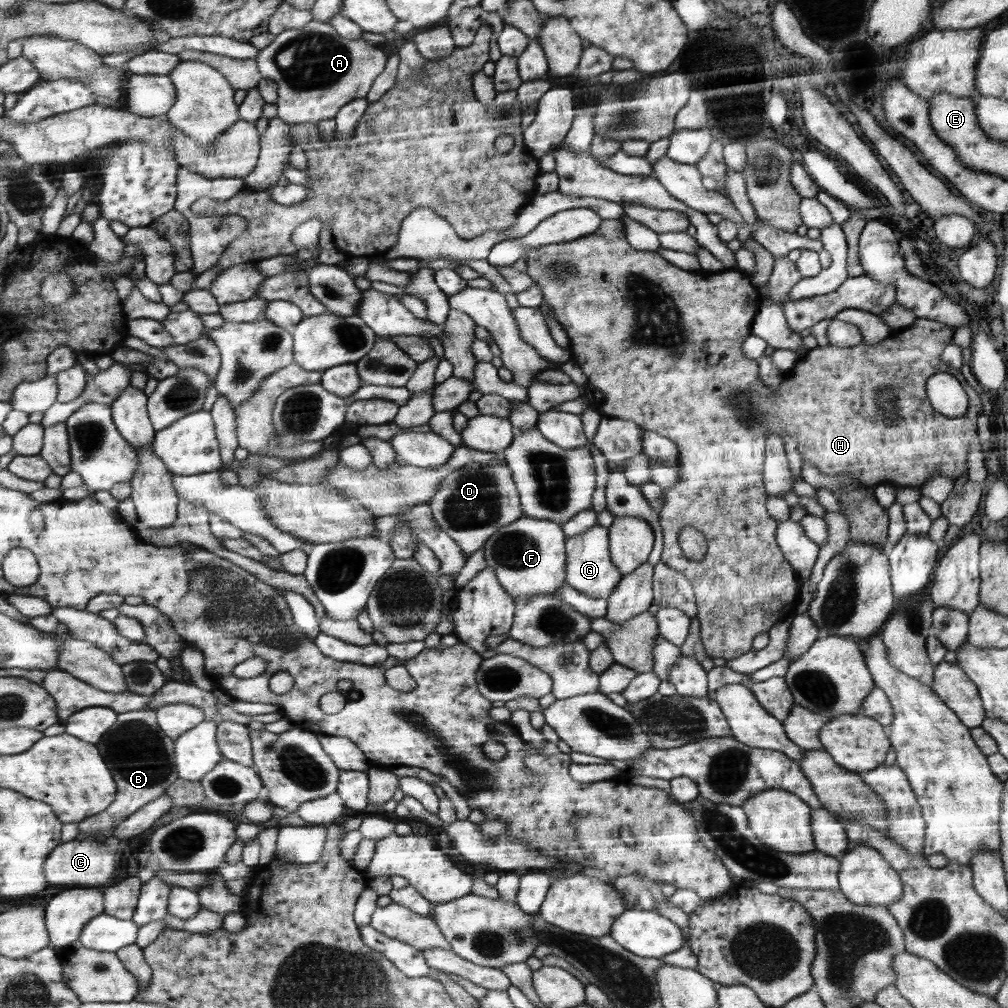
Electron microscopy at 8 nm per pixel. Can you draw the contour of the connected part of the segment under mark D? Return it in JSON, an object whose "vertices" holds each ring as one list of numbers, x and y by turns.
{"vertices":[[500,457,490,464,469,462,463,468,456,469,443,479,436,496,427,503,438,528,446,530,450,538,458,542,466,557,482,548,498,529,512,524,523,513,512,471]]}

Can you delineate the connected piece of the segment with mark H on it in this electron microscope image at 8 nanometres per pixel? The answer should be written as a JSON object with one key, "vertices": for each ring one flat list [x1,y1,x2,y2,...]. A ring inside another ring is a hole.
{"vertices":[[603,219,600,228,592,234,585,235,577,240,547,244,543,247,531,248,524,254,526,261,526,274,539,284,542,291,543,300,550,308,553,308,555,319,563,325,571,340,570,350,575,362,582,368,582,372,588,377,589,383,594,385,603,396,603,401,599,405,600,412,609,418,621,418,625,421,634,421,638,426,645,430,652,430,659,435,673,440,677,444,679,454,675,464,679,478,674,486,664,487,665,494,664,507,659,513,659,523,663,528,663,551,661,562,668,567,683,573,690,585,692,586,697,605,697,620,700,621,701,641,706,654,712,658,724,658,732,660,743,654,749,653,753,648,754,638,768,633,772,629,772,624,768,624,768,616,772,612,782,610,784,606,792,604,796,600,798,592,798,580,792,566,784,559,784,554,778,548,776,541,777,526,779,521,772,518,766,508,766,499,769,494,764,489,764,464,765,456,768,452,766,448,766,433,775,432,782,437,780,430,785,430,798,442,798,452,802,460,812,463,816,468,821,470,822,474,837,474,838,472,851,473,857,477,862,484,872,487,872,484,880,480,892,480,895,484,912,484,918,486,922,484,930,475,944,475,956,480,958,476,968,470,968,449,970,441,978,434,974,432,974,424,978,412,982,410,980,406,980,397,974,389,966,382,961,370,952,368,942,360,942,351,946,345,952,341,954,330,946,326,943,322,928,320,927,318,916,318,915,321,906,328,894,330,891,336,881,340,878,344,857,344,853,347,842,348,839,346,815,347,807,351,804,357,797,361,794,368,790,370,790,377,786,377,781,382,777,390,771,390,762,384,759,379,760,370,758,359,749,360,743,358,744,350,742,345,750,334,750,326,753,326,752,320,757,316,758,304,760,304,760,294,752,286,748,278,744,278,738,272,705,272,687,271,670,264,664,260,655,250,636,250,626,241,626,227,620,219],[946,372,952,374,962,384,964,392,970,398,970,408,961,417,949,417,940,414,931,404,927,397,925,389,927,380,936,374],[882,389,888,389,891,392,891,399,895,402,893,411,897,418,885,418,883,410,879,410,877,404,877,394],[693,526,697,528,707,540,707,552,705,558,694,562,693,559,686,558,681,550,679,534,683,528]]}

